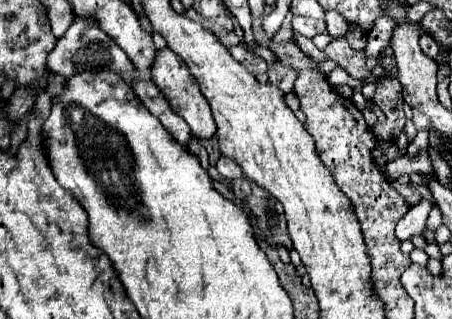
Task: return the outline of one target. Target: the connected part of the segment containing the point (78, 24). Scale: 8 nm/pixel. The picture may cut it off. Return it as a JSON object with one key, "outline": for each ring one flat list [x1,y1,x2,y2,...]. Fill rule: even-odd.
{"outline":[[75,16,69,30,59,38,57,46,53,48,47,60,47,66,49,66,47,68,49,72,61,74,63,78,71,78,79,72,111,72,119,76,135,74,135,66,131,64,129,56,119,48,119,44,109,34,105,34,99,28,99,22,93,18,81,18,81,16]]}

